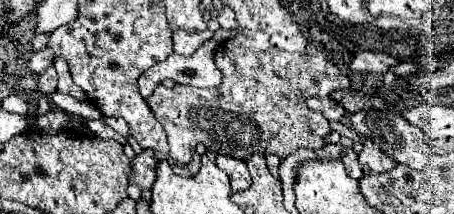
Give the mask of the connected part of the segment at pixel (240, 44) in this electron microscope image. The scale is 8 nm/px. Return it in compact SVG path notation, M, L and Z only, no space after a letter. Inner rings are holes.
M238 27L234 37L228 43L220 45L214 55L216 67L222 71L222 85L216 89L196 89L176 85L174 89L166 89L158 85L154 93L146 99L156 119L162 123L168 135L169 155L175 161L188 163L192 160L192 152L198 143L204 143L208 151L230 155L242 161L248 161L250 155L278 155L280 159L288 157L300 147L320 149L326 141L324 137L332 131L326 118L318 112L306 107L308 97L328 97L336 89L350 89L350 69L348 73L334 65L324 51L320 51L314 43L308 45L304 55L276 49L270 45L264 33Z

